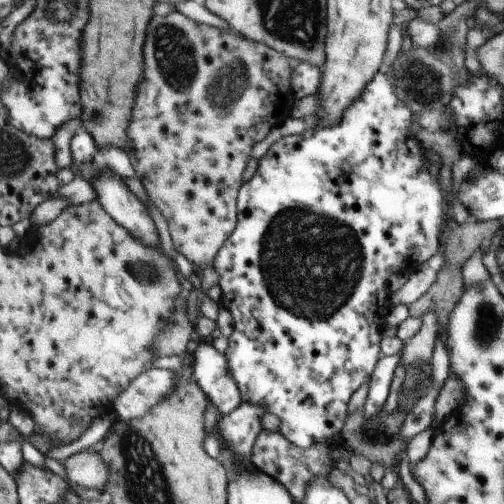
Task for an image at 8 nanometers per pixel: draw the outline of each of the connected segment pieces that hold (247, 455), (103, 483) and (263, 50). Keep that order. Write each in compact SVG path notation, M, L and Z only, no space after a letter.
M249 401L242 403L231 414L225 415L220 422L221 440L236 457L251 461L254 444L262 433L261 420L268 410Z
M99 449L79 451L67 457L62 464L66 478L73 484L101 492L108 487L112 472Z
M176 10L164 17L154 16L147 33L144 55L146 71L144 81L138 88L134 113L128 128L128 146L125 150L127 150L126 153L131 160L136 176L143 181L148 190L151 202L167 220L175 250L182 252L191 264L196 265L201 270L205 264L210 264L214 268L215 257L222 250L222 246L230 240L230 236L238 225L238 196L244 185L243 172L251 160L251 152L253 152L255 144L265 140L273 128L281 126L287 118L291 118L290 111L295 99L297 99L292 87L292 78L301 61L293 60L287 54L271 48L264 42L255 42L239 33L234 34L231 30L221 30L207 24L199 24Z

